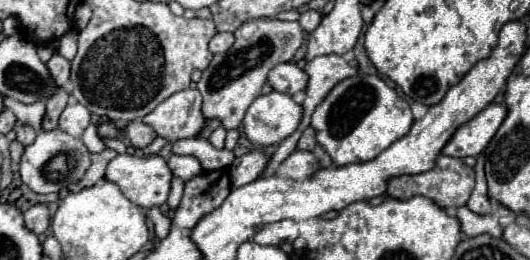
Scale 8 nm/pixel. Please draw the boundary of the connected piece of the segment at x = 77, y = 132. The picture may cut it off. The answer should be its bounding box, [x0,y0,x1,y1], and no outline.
[58,101,90,139]

